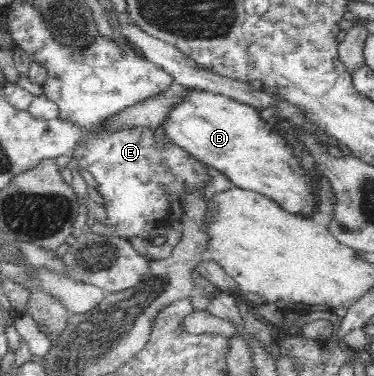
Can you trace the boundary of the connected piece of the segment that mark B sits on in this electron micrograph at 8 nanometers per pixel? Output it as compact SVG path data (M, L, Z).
M200 90L188 93L180 105L176 105L168 119L164 121L162 128L165 134L178 146L184 148L192 156L196 156L205 164L211 165L228 177L235 187L262 194L274 200L282 206L286 212L312 219L314 211L318 207L318 181L320 170L302 169L300 156L296 157L294 145L288 143L288 139L276 131L274 126L268 125L264 119L260 119L261 110L247 103L240 103L235 99Z

